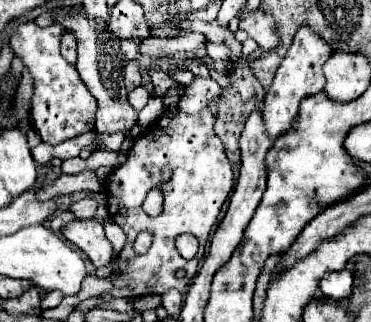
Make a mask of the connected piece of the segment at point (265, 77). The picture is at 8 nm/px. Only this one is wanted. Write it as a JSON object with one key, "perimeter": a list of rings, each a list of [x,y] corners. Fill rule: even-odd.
{"perimeter":[[[271,50],[271,52],[263,52],[261,58],[253,60],[251,68],[253,68],[255,78],[257,78],[265,88],[269,88],[279,64],[281,64],[281,54],[279,54],[277,50]]]}

